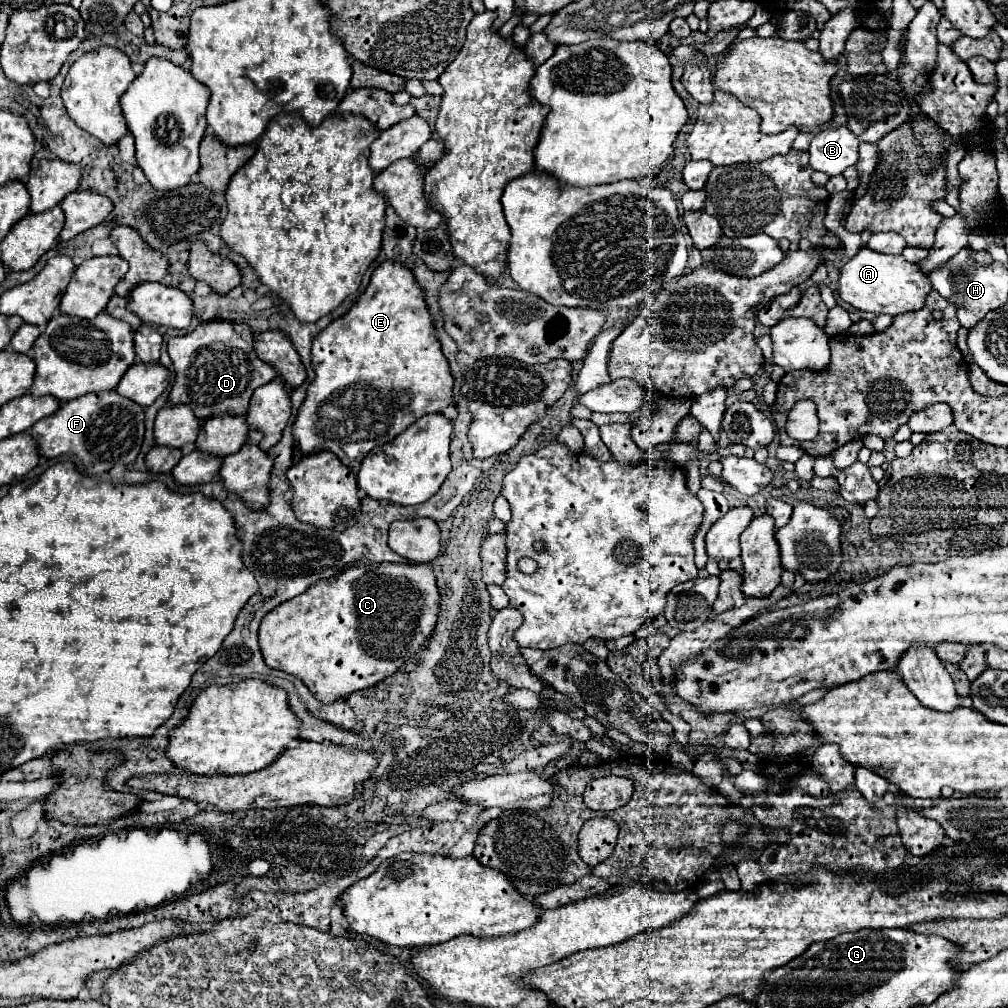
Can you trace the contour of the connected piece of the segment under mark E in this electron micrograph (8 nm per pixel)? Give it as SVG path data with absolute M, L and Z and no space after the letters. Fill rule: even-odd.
M384 261L372 273L370 285L366 293L358 297L356 305L344 317L332 321L322 333L318 333L312 345L312 367L316 379L310 383L308 395L292 425L294 441L304 455L330 451L348 467L360 463L372 449L390 443L422 415L440 413L452 401L454 379L450 375L448 361L442 355L422 289L414 281L412 273L396 261ZM346 391L354 391L350 407L342 403Z

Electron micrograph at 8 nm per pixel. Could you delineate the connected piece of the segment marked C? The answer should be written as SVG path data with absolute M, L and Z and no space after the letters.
M356 563L356 565L350 565L346 571L342 571L340 575L336 575L332 579L322 579L322 581L314 583L310 589L306 589L302 595L298 595L294 599L288 599L282 605L274 607L260 623L258 641L260 641L260 649L262 649L262 655L264 655L264 661L266 661L268 667L274 667L274 669L280 669L280 671L286 671L286 673L292 673L292 675L300 677L314 691L314 695L322 703L332 703L332 701L336 701L340 697L348 697L354 691L372 687L378 681L390 677L394 671L398 671L402 667L402 663L408 661L408 655L414 655L420 649L424 649L424 645L428 643L428 639L436 631L438 607L440 607L440 591L436 587L436 577L434 577L432 569L428 569L428 565L414 565L414 563Z

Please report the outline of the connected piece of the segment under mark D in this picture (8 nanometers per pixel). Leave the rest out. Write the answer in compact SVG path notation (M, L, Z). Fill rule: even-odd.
M228 321L198 325L192 333L168 339L168 355L176 377L168 395L172 405L188 405L200 421L216 415L246 415L256 387L276 379L276 371L258 359L248 327Z

